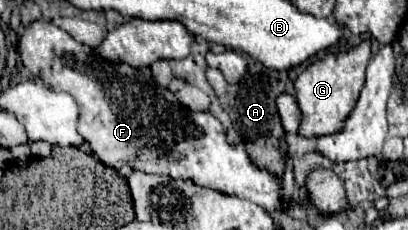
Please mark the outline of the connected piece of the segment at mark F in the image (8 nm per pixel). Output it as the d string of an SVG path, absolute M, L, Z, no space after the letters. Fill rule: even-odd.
M76 17L54 19L54 23L46 23L46 21L30 23L18 39L18 53L20 53L24 67L36 79L40 79L48 89L70 93L76 99L78 111L80 111L78 133L84 137L90 151L94 153L94 157L100 163L114 167L114 169L120 169L126 163L134 171L164 173L174 179L192 179L196 185L210 187L210 189L216 189L222 193L234 193L240 199L248 199L248 201L260 205L262 209L266 209L268 213L290 209L292 201L286 201L282 195L282 179L276 177L268 169L256 167L252 163L244 143L240 143L240 145L228 143L226 133L214 115L190 111L188 107L184 107L176 99L176 95L170 89L158 85L150 75L144 75L140 69L136 69L128 63L112 63L112 61L106 61L100 55L96 55L94 47L102 45L100 41L104 39L106 29L102 29L96 23L76 19Z

